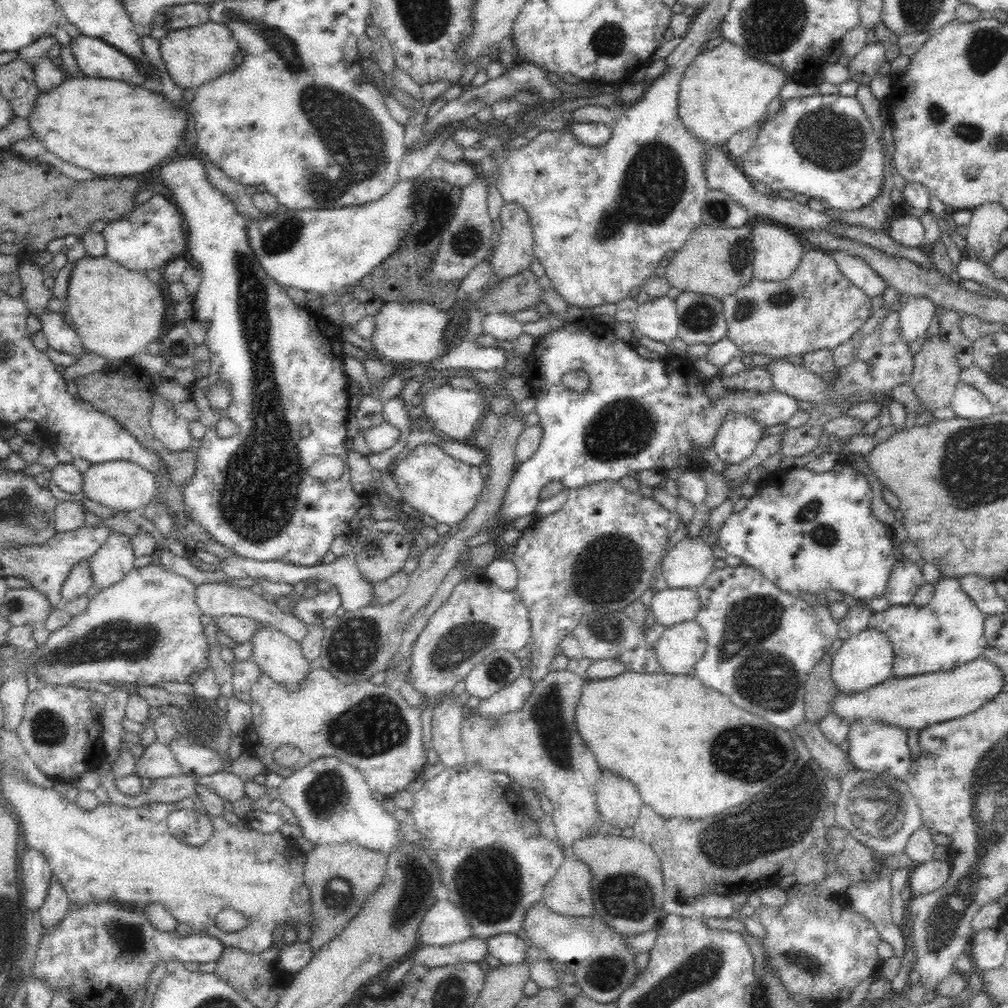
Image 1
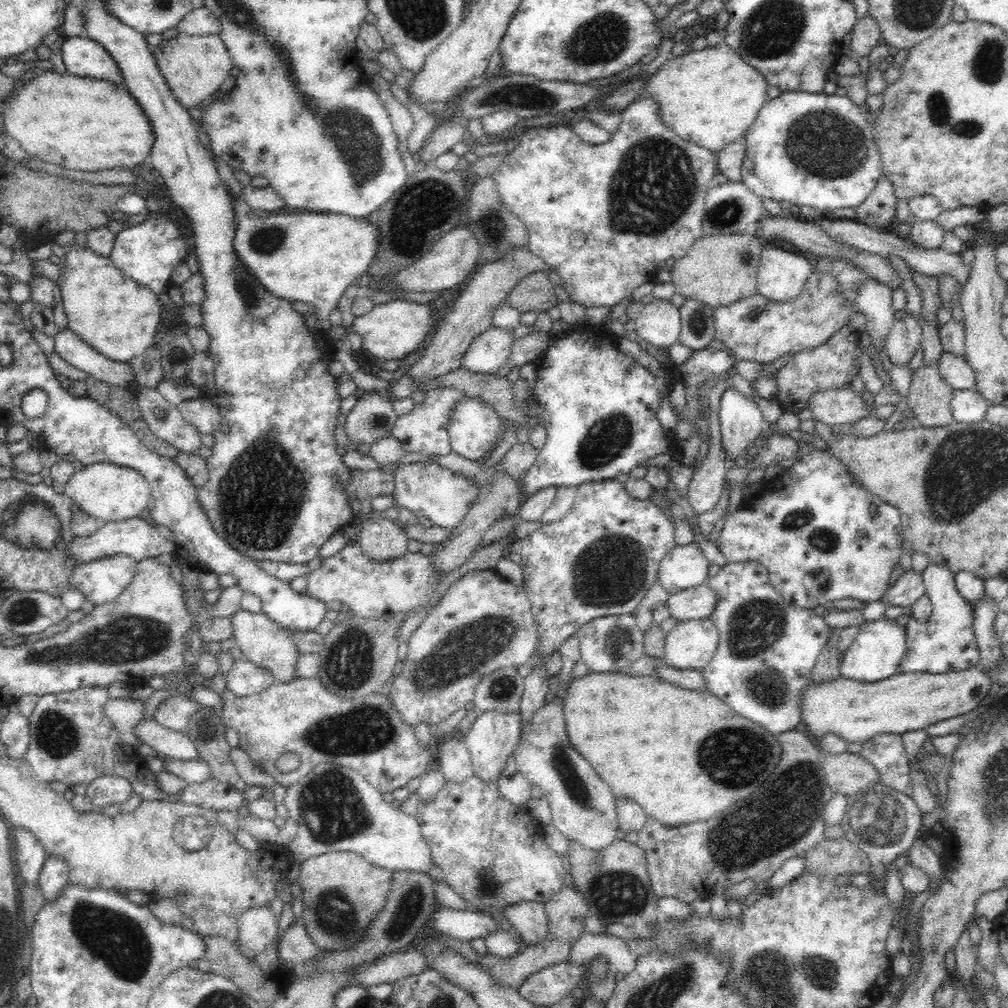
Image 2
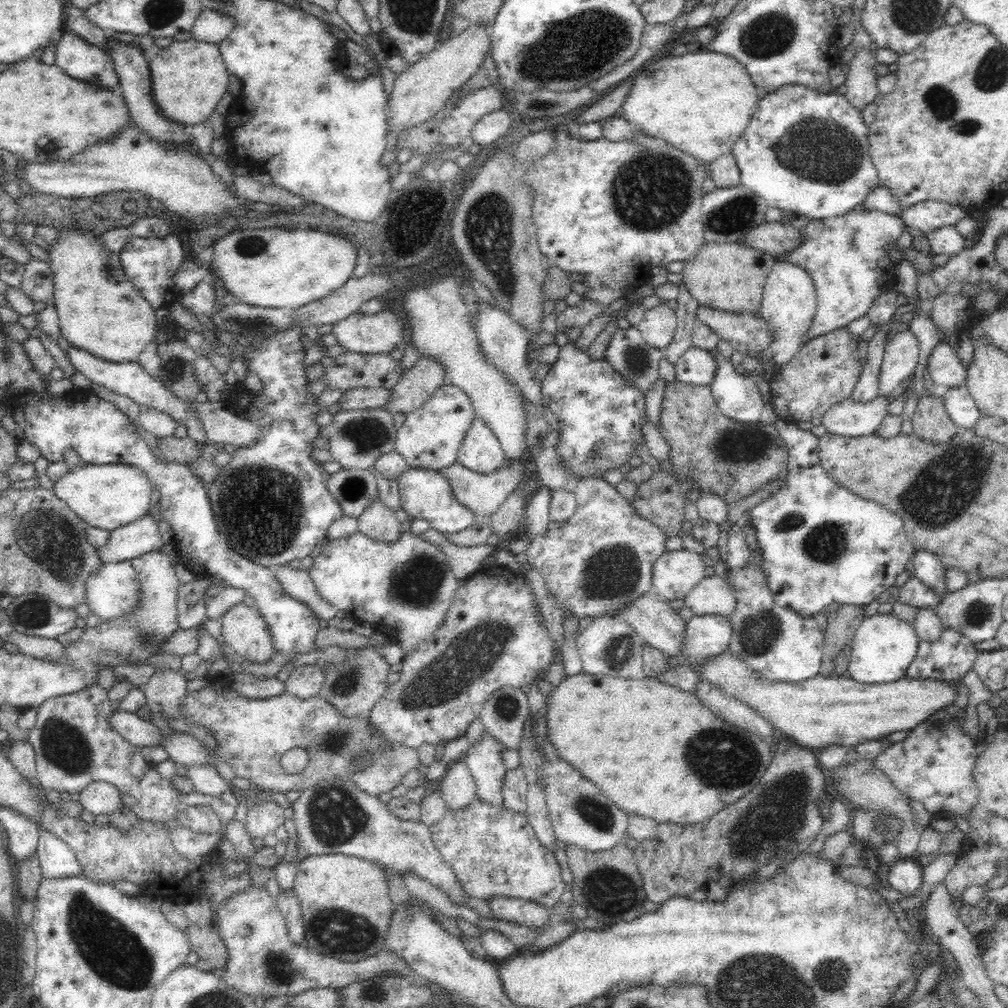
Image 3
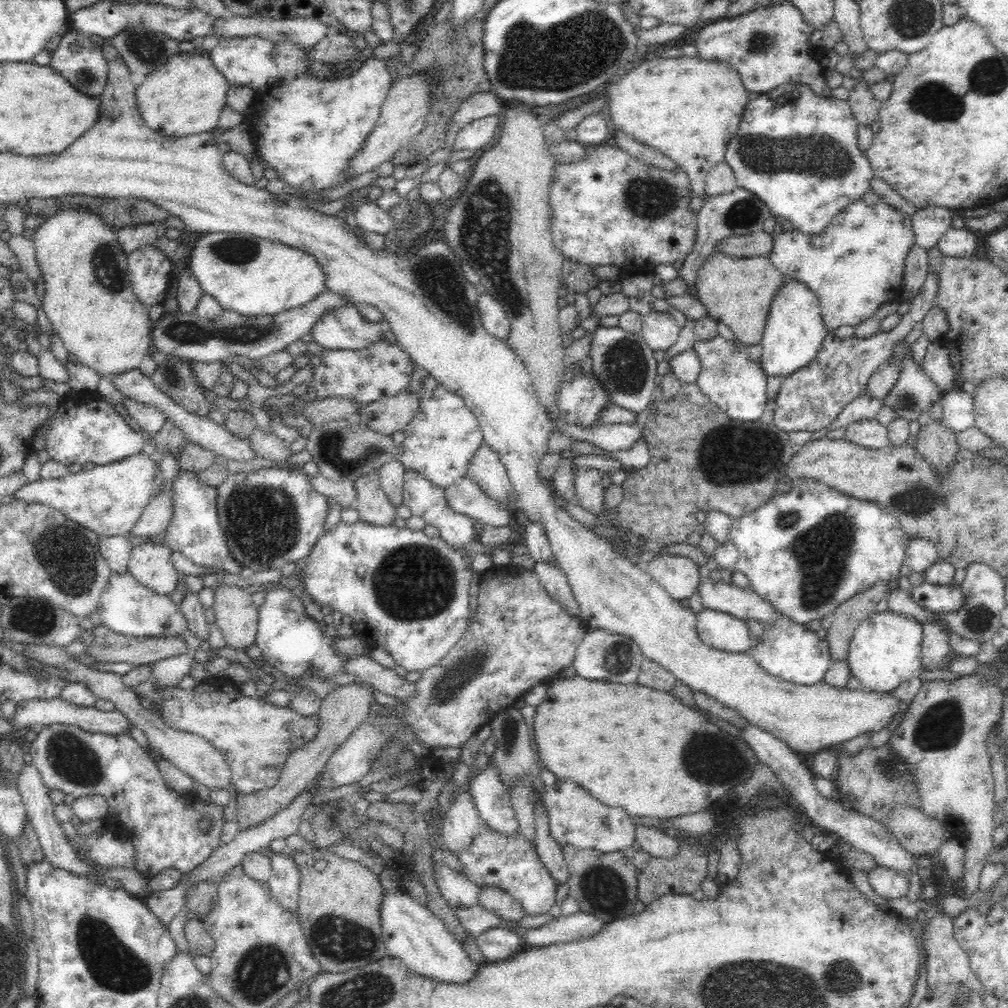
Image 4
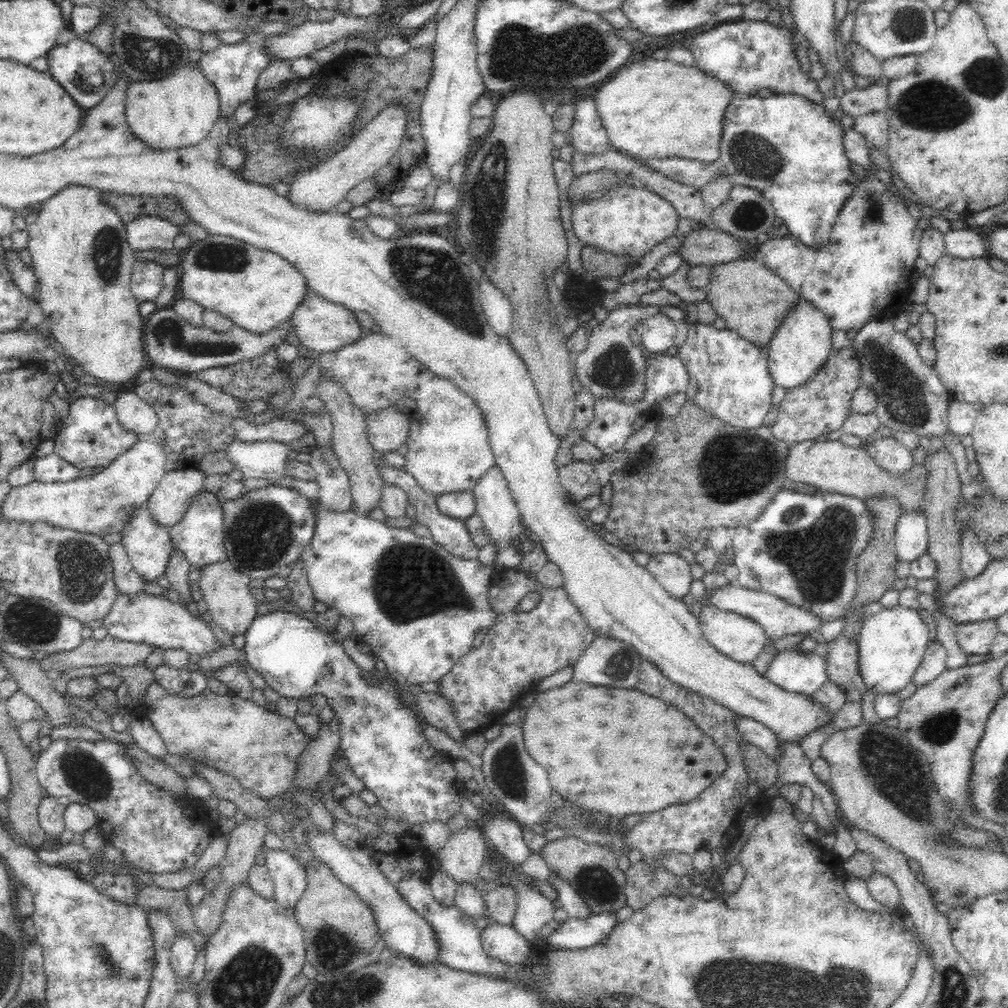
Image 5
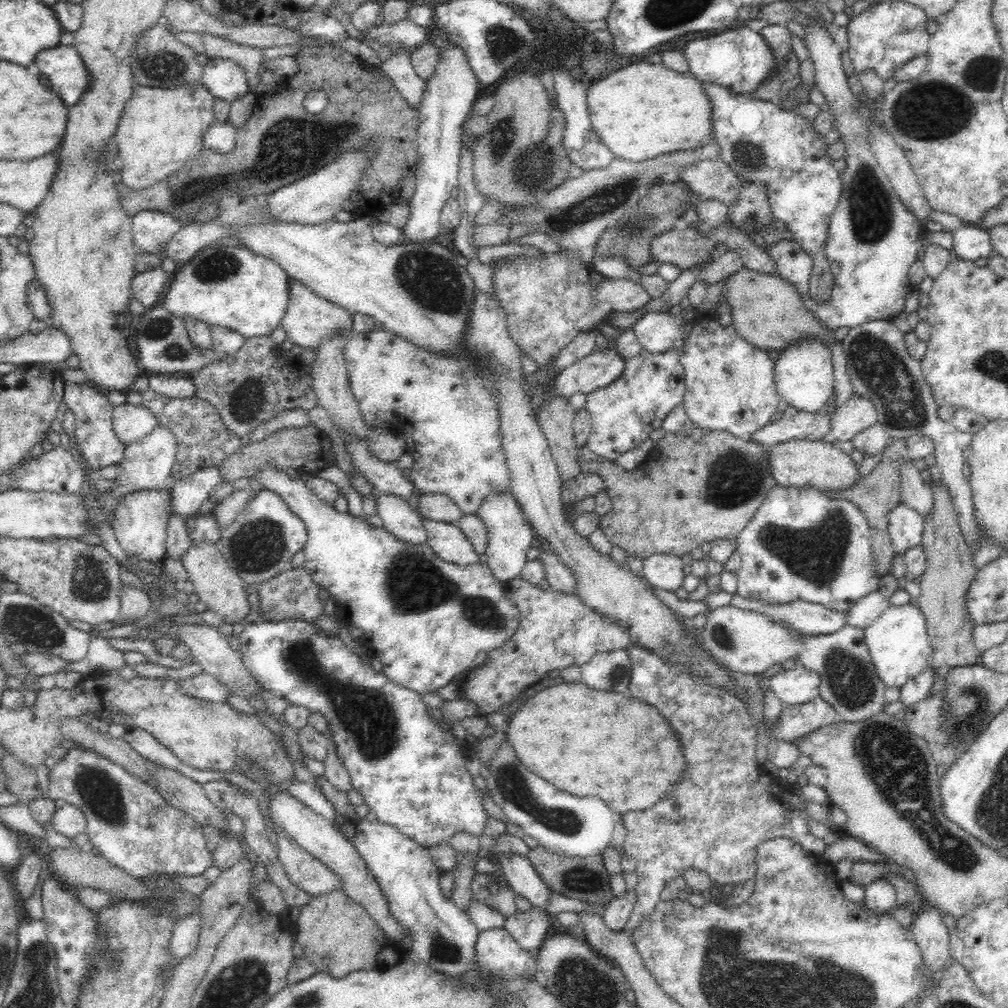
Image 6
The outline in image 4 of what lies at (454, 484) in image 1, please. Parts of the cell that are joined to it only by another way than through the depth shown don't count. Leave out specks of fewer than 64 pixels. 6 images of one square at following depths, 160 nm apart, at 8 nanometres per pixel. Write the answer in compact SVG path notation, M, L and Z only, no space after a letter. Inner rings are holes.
M405 470L403 504L411 508L411 514L421 516L426 524L438 529L441 540L452 549L461 552L463 555L470 555L469 547L474 540L474 520L470 517L456 513L448 507L445 499L445 492L434 487L428 480L414 471Z

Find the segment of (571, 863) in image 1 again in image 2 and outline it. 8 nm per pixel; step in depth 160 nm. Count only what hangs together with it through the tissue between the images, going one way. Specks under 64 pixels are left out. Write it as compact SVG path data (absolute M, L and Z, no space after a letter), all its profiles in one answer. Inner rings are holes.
M563 888L552 900L545 903L548 918L548 935L540 942L523 944L522 950L515 956L499 958L495 955L477 953L479 966L482 967L496 982L502 986L518 989L524 978L545 967L566 961L573 944L585 933L585 919L589 915L587 903L580 891L575 888Z

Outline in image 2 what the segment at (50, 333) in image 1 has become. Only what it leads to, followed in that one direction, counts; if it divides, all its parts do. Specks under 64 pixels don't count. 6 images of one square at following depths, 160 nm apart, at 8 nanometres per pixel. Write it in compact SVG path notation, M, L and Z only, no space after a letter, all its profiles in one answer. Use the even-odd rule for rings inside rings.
M68 328L58 330L53 338L55 351L68 364L88 373L92 381L102 381L110 386L132 387L136 394L142 388L137 384L129 362L116 362L106 358Z

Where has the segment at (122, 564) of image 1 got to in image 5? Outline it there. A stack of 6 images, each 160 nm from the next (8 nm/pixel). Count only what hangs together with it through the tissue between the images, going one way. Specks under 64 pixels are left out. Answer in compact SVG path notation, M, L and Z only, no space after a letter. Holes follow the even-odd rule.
M144 591L131 598L118 594L110 612L103 618L103 626L111 637L123 641L164 649L180 648L200 658L214 653L221 646L212 629L200 617L193 616L184 605L170 601L165 595L148 595Z

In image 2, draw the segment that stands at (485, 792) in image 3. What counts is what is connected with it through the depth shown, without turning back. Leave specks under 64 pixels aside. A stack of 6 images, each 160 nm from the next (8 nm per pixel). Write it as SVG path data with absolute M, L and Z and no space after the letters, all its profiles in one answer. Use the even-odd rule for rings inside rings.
M488 711L476 717L469 732L463 738L473 764L473 774L482 781L497 781L505 767L508 756L512 755L520 739L520 713Z

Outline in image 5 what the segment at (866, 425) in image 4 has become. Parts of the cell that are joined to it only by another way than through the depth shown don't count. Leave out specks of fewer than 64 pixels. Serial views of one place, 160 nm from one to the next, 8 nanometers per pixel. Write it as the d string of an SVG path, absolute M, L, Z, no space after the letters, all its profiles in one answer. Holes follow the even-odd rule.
M892 437L868 444L865 452L876 464L893 476L906 476L915 465L912 452Z

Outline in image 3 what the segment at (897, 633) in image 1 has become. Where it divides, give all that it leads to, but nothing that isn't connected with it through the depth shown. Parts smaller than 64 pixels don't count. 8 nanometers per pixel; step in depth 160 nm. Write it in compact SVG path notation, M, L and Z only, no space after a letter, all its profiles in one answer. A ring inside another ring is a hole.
M918 549L911 561L914 567L914 577L920 579L926 586L932 587L932 590L939 592L941 596L948 593L946 585L944 585L944 570L946 570L946 567L936 555ZM944 629L936 642L919 640L915 661L908 667L906 677L958 681L973 668L977 654L970 639L952 629Z

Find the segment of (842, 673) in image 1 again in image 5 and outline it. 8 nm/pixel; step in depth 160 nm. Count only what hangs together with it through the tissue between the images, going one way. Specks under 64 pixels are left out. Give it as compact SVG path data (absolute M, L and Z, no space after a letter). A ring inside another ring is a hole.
M900 605L885 608L862 623L859 632L859 673L873 693L891 694L912 683L928 646L928 624L917 609Z

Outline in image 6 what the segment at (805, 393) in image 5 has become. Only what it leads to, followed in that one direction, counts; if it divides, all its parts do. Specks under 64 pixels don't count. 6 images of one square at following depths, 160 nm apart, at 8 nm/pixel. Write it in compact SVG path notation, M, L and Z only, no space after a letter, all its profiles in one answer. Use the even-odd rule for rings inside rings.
M834 396L828 406L816 414L806 414L789 406L780 420L756 430L746 440L752 440L765 447L772 447L787 441L824 441L835 414Z

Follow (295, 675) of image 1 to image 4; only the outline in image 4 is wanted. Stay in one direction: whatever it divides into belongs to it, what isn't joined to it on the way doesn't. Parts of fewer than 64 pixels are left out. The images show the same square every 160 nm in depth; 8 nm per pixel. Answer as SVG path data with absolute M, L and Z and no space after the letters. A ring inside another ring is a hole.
M223 582L212 588L216 626L222 631L225 642L235 650L254 645L259 608L253 605L250 592L237 585Z

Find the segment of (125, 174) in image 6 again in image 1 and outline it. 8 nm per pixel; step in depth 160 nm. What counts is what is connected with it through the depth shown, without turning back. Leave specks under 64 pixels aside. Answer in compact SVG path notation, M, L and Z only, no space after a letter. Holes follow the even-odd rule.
M208 21L203 25L168 31L159 41L159 51L174 84L181 90L194 91L199 86L209 86L216 78L235 69L234 56L238 52L238 43L226 25Z

